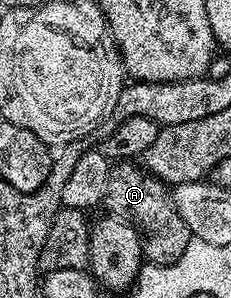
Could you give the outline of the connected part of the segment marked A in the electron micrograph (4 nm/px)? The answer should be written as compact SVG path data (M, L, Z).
M120 161L113 166L106 181L103 210L109 216L126 221L140 235L144 259L158 265L170 265L182 257L186 245L194 238L191 229L182 221L172 200L169 184L163 183L136 161Z

